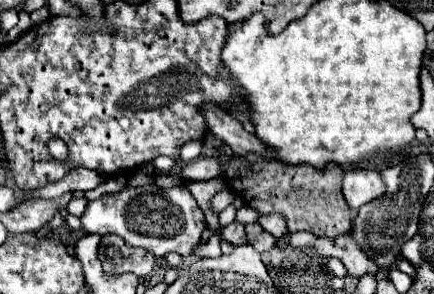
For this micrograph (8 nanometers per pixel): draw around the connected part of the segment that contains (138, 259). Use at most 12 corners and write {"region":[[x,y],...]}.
{"region":[[101,238],[99,260],[107,274],[149,276],[153,254],[121,242]]}

